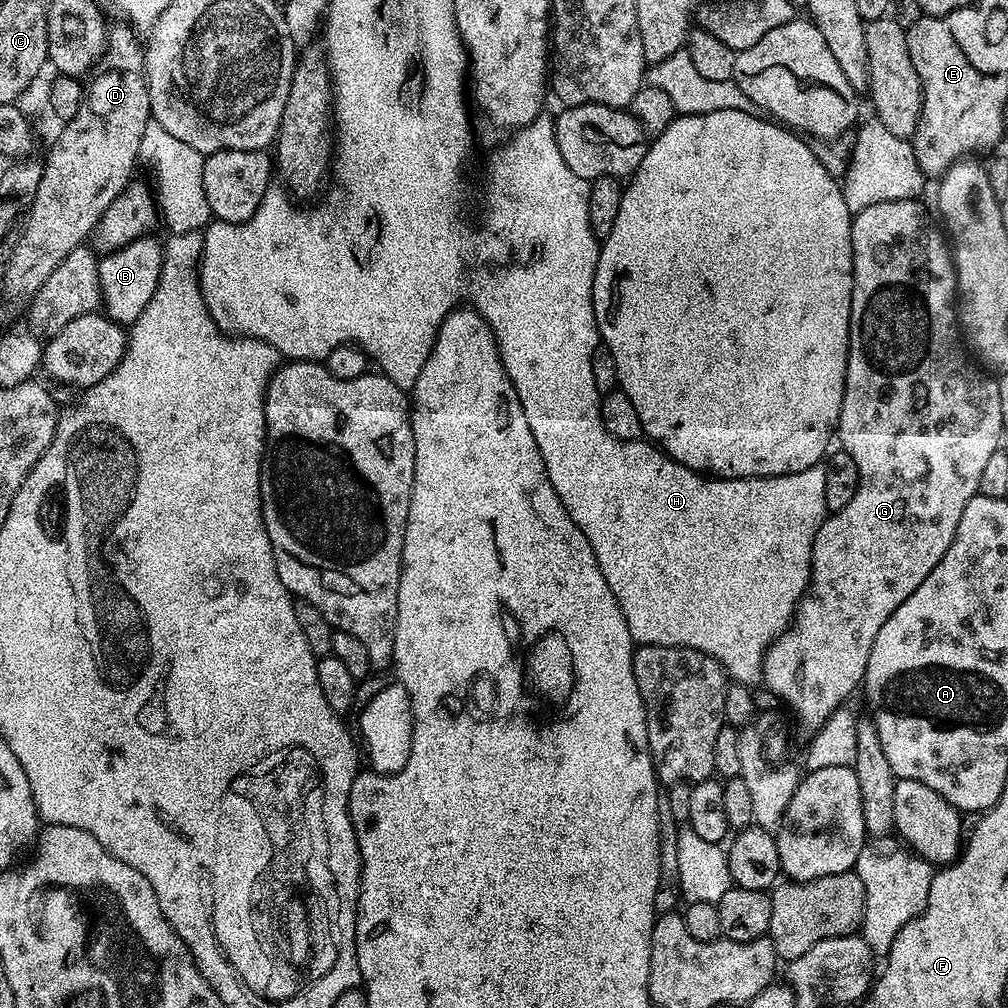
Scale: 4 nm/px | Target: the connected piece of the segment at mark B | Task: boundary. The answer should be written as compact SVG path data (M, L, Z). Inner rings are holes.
M155 235L139 236L134 242L122 246L116 252L110 252L99 257L96 269L100 283L100 298L102 301L103 315L121 326L131 326L146 308L146 302L154 296L154 290L160 277L160 266L164 261L161 241L155 240Z

